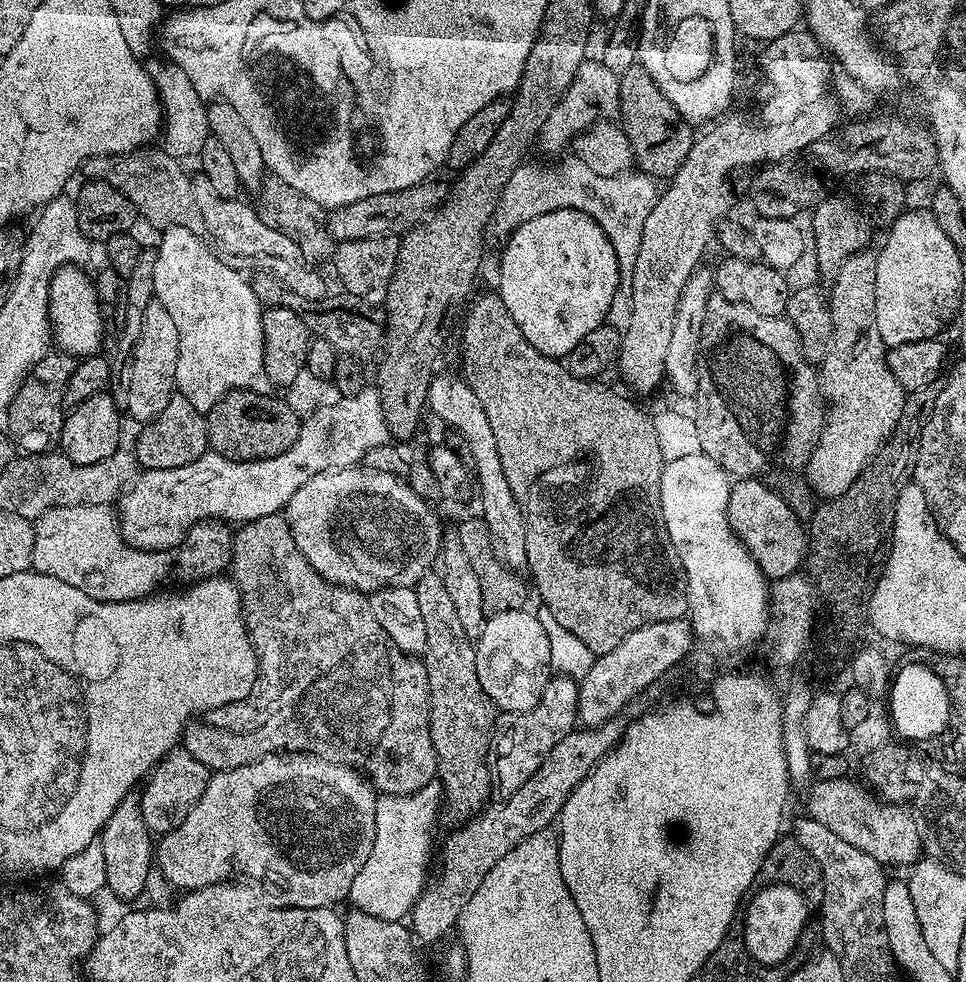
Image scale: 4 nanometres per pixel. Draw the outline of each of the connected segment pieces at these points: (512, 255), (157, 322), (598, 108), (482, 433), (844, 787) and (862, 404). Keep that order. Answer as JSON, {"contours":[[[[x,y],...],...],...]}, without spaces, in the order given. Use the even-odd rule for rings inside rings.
{"contours":[[[[573,208],[538,214],[538,218],[530,218],[513,228],[507,239],[509,239],[508,245],[505,246],[504,253],[500,256],[498,294],[502,298],[502,302],[506,302],[506,310],[510,310],[510,318],[514,318],[518,330],[522,330],[526,342],[530,342],[530,346],[534,346],[534,350],[553,358],[566,358],[570,354],[570,350],[574,350],[574,346],[578,346],[578,342],[582,342],[582,338],[586,338],[586,334],[590,334],[590,330],[594,330],[609,319],[608,311],[611,310],[612,303],[616,300],[616,291],[620,288],[620,260],[616,257],[618,249],[612,243],[611,238],[602,230],[602,226],[598,226],[598,222],[594,222],[594,218],[590,218],[585,212],[579,212]]],[[[152,299],[149,305],[146,306],[145,313],[142,314],[142,330],[136,339],[136,345],[133,346],[130,359],[132,359],[132,369],[128,372],[128,408],[126,404],[126,412],[133,416],[139,422],[147,422],[158,418],[158,414],[162,414],[162,410],[166,410],[166,402],[170,402],[170,398],[176,392],[176,367],[178,366],[178,326],[174,326],[174,318],[170,318],[170,314],[166,311],[166,306],[162,306],[156,299]]],[[[586,58],[582,66],[578,66],[578,74],[574,82],[562,94],[562,98],[550,110],[550,118],[542,126],[538,137],[539,147],[548,152],[560,152],[564,147],[571,145],[581,132],[591,128],[601,118],[612,118],[620,111],[620,77],[604,64],[603,59]]],[[[443,372],[433,376],[430,382],[427,411],[433,412],[442,423],[449,424],[453,428],[453,433],[466,438],[466,446],[470,446],[470,461],[474,465],[474,484],[478,492],[480,488],[480,504],[484,507],[482,519],[492,532],[492,538],[496,541],[496,547],[504,563],[513,570],[527,569],[524,515],[510,490],[510,482],[506,482],[506,473],[502,470],[502,457],[498,454],[490,418],[486,418],[486,410],[482,402],[478,402],[478,394],[474,394],[463,375],[451,376],[450,373]]],[[[859,779],[816,780],[808,792],[807,815],[813,820],[822,822],[826,830],[834,830],[838,838],[858,846],[870,858],[878,863],[905,864],[911,866],[921,859],[920,828],[912,817],[913,809],[904,804],[893,804],[877,798]],[[909,808],[909,809],[908,809]]],[[[872,250],[855,252],[842,262],[842,266],[834,274],[836,280],[830,292],[832,310],[832,341],[828,344],[828,352],[819,361],[820,395],[830,405],[827,409],[827,420],[812,456],[806,465],[806,479],[817,497],[825,501],[835,500],[837,496],[846,494],[850,486],[862,474],[868,461],[875,458],[880,447],[899,429],[904,420],[904,402],[906,393],[902,385],[896,381],[886,359],[886,349],[882,342],[882,334],[878,334],[878,322],[874,310],[874,290],[876,289],[876,258]]]]}

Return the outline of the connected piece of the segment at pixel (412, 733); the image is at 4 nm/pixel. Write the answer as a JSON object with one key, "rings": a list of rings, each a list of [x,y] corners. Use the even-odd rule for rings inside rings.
{"rings":[[[280,514],[241,523],[235,529],[230,576],[236,581],[236,589],[240,592],[244,625],[248,627],[255,647],[271,650],[267,653],[266,666],[262,670],[264,684],[272,688],[272,696],[288,698],[278,700],[278,714],[270,716],[270,722],[254,736],[238,736],[238,750],[232,750],[236,748],[236,736],[230,734],[228,738],[222,734],[207,734],[206,728],[195,727],[190,728],[188,741],[182,746],[192,748],[189,753],[213,772],[236,769],[274,752],[291,754],[309,751],[318,740],[336,736],[348,742],[364,744],[368,751],[364,764],[368,767],[367,775],[377,793],[409,796],[422,790],[422,786],[433,783],[437,779],[436,751],[434,742],[430,742],[430,690],[427,688],[424,664],[420,658],[409,656],[394,647],[386,630],[375,620],[369,597],[354,588],[323,580],[298,550],[287,519]],[[300,640],[324,640],[325,646],[332,648],[332,657],[328,658],[324,652],[317,656],[312,654],[299,645]]]}

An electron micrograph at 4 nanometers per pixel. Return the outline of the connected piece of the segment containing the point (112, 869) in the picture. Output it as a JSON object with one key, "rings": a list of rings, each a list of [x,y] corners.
{"rings":[[[130,794],[120,803],[118,810],[110,814],[98,839],[106,857],[107,891],[124,900],[134,899],[147,886],[148,875],[154,872],[154,836],[148,831],[135,795]]]}

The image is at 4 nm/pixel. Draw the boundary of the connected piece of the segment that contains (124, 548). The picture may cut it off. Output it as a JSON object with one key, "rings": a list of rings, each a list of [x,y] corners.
{"rings":[[[79,504],[78,506],[66,506],[65,508],[52,508],[45,516],[39,517],[35,521],[34,527],[34,558],[32,559],[31,571],[41,572],[50,578],[58,578],[58,582],[66,582],[66,586],[78,586],[82,594],[90,594],[90,598],[95,600],[105,600],[106,602],[122,602],[123,600],[143,600],[146,596],[151,596],[161,587],[160,584],[167,578],[168,572],[173,571],[174,560],[168,552],[147,552],[141,548],[132,548],[125,542],[120,533],[117,521],[108,517],[109,509],[102,504]]]}

